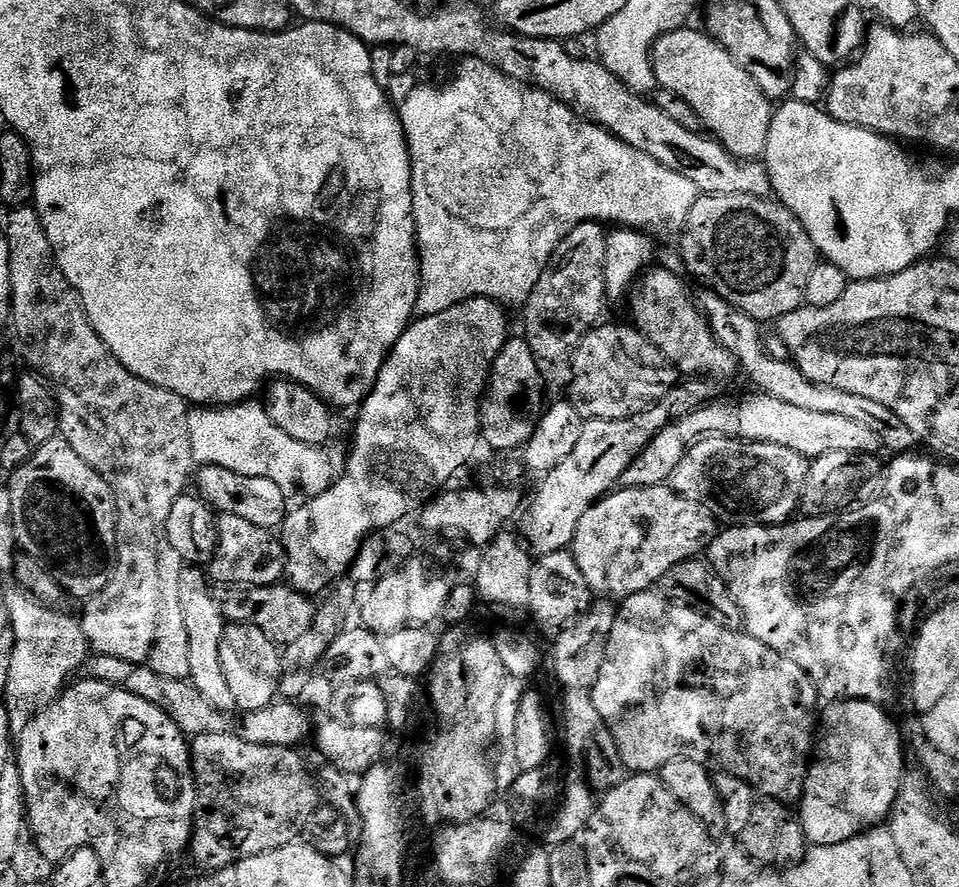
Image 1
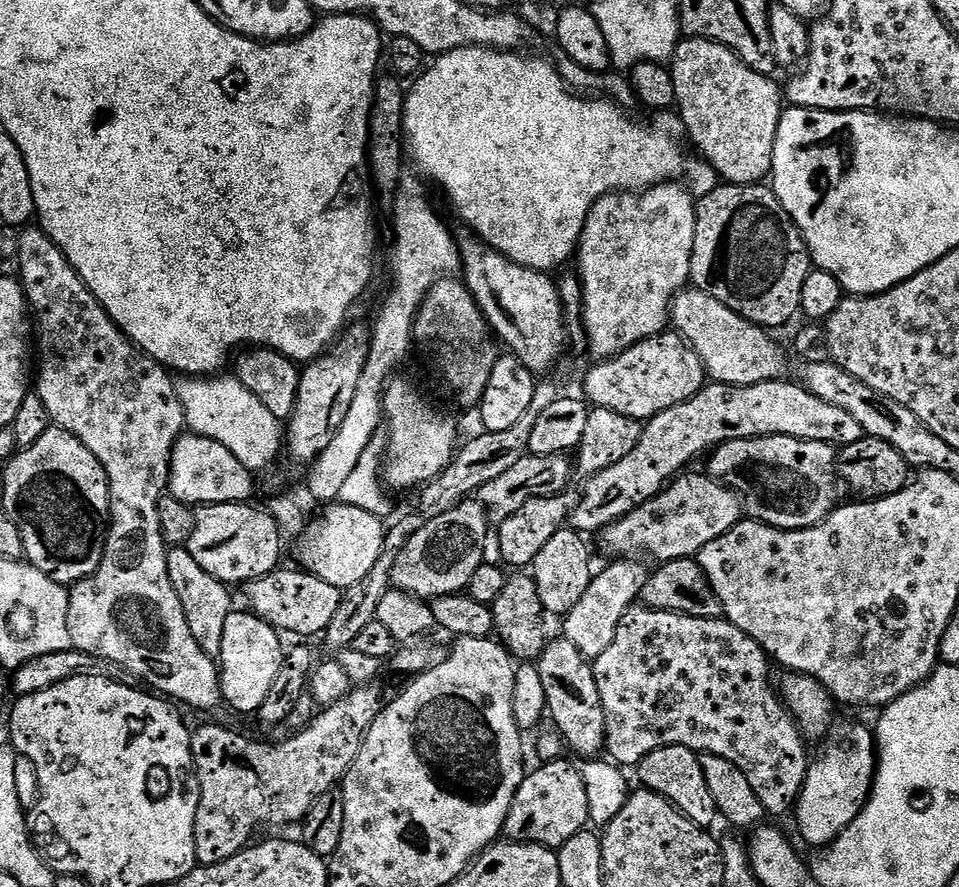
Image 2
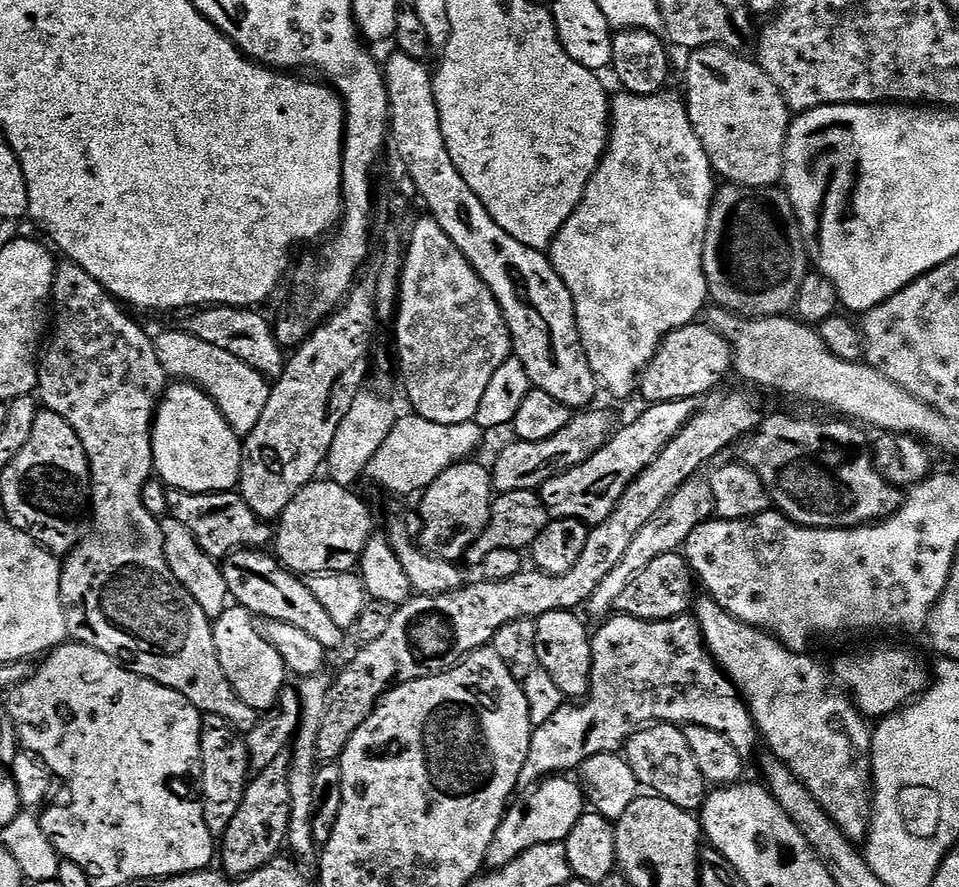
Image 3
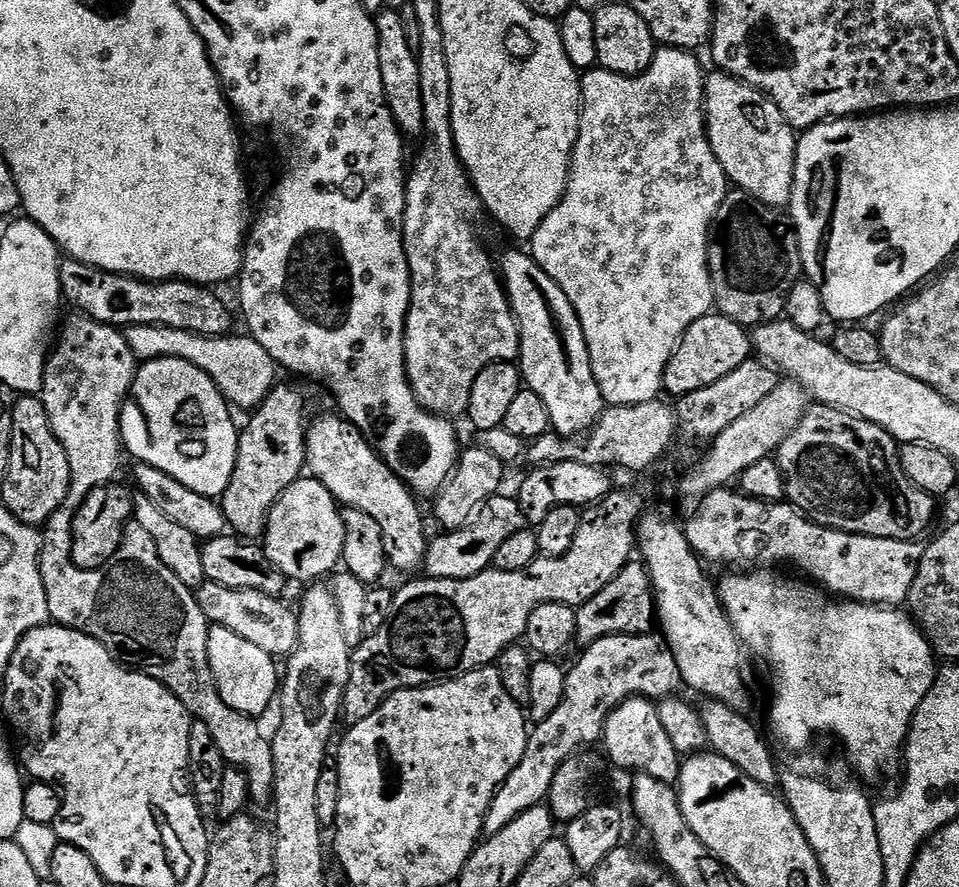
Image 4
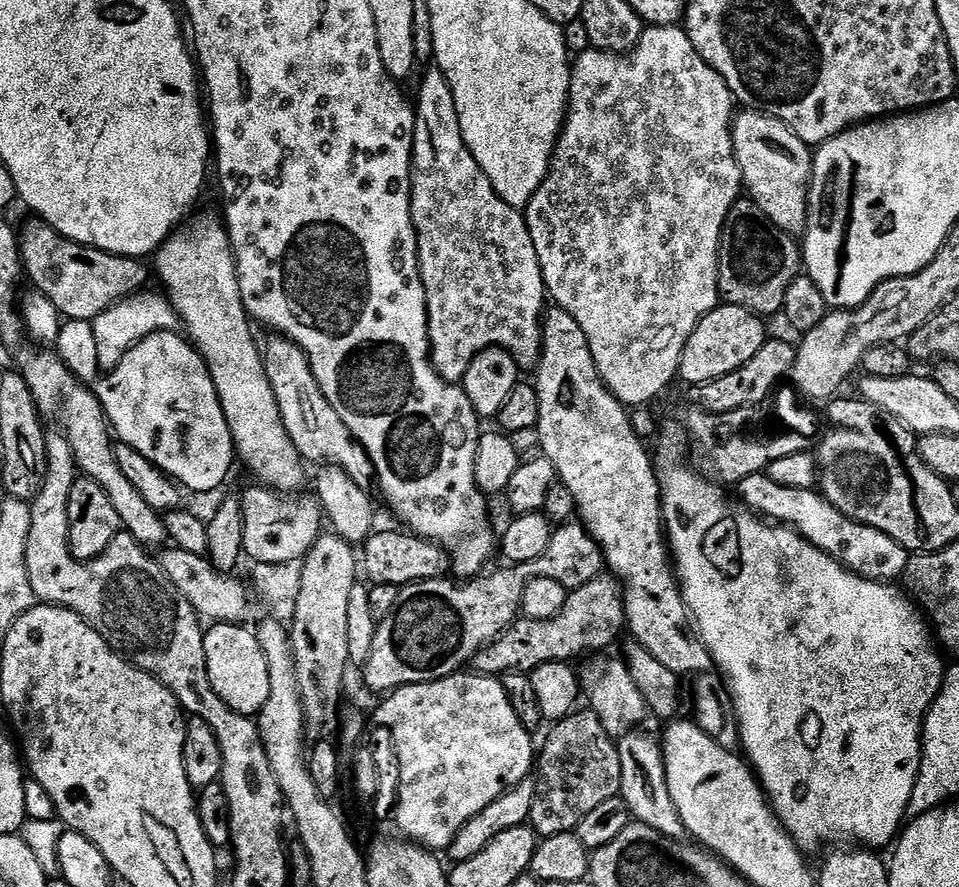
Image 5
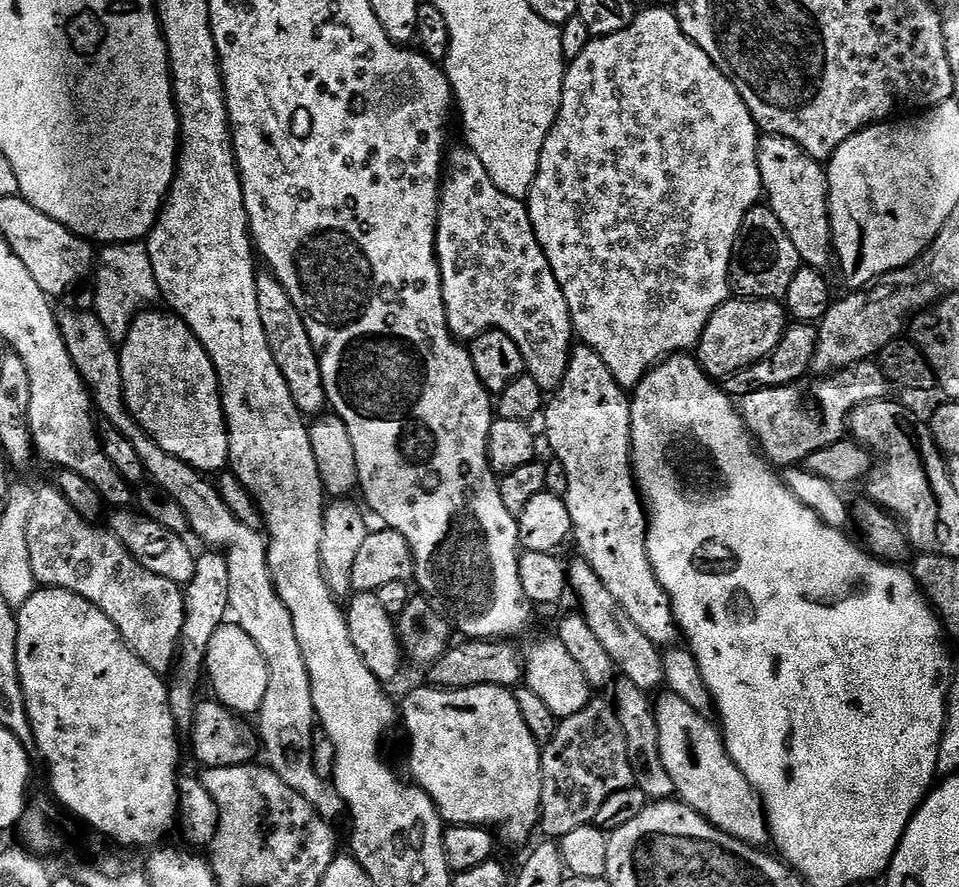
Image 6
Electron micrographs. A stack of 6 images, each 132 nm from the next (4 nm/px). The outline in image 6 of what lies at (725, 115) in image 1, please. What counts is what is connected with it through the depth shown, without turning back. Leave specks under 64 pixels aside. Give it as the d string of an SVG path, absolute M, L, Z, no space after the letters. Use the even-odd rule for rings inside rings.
M767 134L759 137L756 158L767 207L771 208L778 222L782 222L782 230L790 234L790 242L794 242L794 250L798 250L801 261L809 268L827 269L827 264L833 263L834 253L828 221L828 173L825 165L815 160L813 156L807 156L793 140Z

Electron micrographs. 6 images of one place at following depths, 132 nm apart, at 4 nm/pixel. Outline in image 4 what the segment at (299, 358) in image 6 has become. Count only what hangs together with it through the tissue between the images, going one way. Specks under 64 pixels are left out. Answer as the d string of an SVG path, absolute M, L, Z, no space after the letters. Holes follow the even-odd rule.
M335 415L320 416L307 425L304 445L308 451L309 475L322 482L337 503L360 509L374 518L382 532L385 559L391 567L404 572L419 571L423 567L428 538L424 536L424 522L415 493L384 464L379 451L368 445L371 444L369 437L343 415Z

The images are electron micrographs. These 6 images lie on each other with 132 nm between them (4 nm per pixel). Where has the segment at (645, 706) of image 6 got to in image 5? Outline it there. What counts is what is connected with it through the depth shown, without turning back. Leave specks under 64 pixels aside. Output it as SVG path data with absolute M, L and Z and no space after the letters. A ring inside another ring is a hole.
M637 730L619 737L620 761L622 762L622 782L620 783L620 796L626 802L629 813L639 823L658 830L663 836L680 838L685 835L684 823L674 806L674 798L670 798L670 790L666 784L666 766L664 765L664 749L652 736L647 736L644 730Z

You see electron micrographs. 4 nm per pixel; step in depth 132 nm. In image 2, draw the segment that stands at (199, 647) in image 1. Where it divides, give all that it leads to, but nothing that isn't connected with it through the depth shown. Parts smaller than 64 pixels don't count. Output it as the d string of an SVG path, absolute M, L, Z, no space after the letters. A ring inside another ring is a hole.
M172 546L168 549L168 573L170 582L174 582L176 593L180 596L182 610L186 614L190 631L198 640L201 648L209 656L219 657L222 650L222 634L226 626L226 618L234 610L229 585L221 582L214 574L207 573L198 564L198 558L190 552L187 546Z

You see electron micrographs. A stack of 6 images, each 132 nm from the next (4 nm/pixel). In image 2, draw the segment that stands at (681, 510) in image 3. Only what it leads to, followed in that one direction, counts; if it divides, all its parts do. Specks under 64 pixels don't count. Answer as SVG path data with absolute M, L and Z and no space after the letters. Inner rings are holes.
M616 558L604 569L597 571L592 577L590 586L586 586L586 594L578 598L578 606L574 606L563 617L566 638L582 650L582 654L594 662L614 642L614 634L618 634L618 626L622 618L643 597L644 587L650 575L650 568L640 558Z

